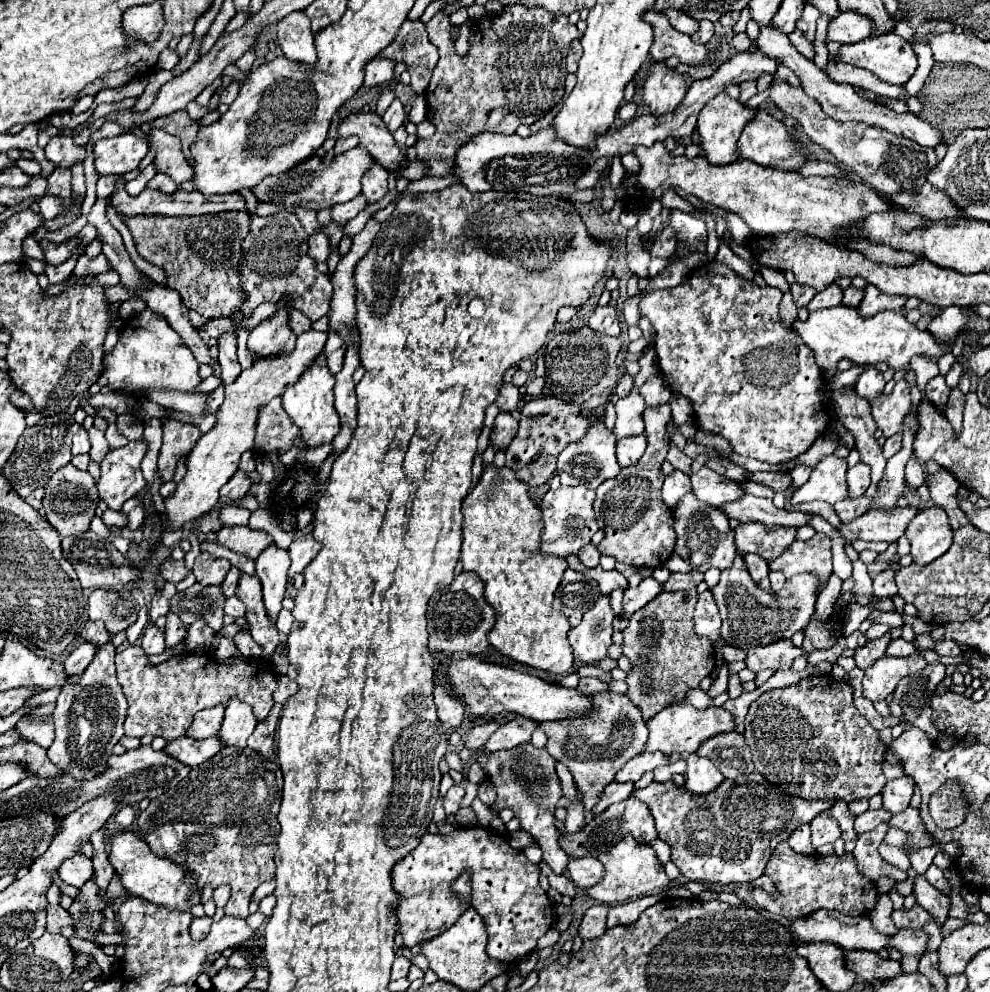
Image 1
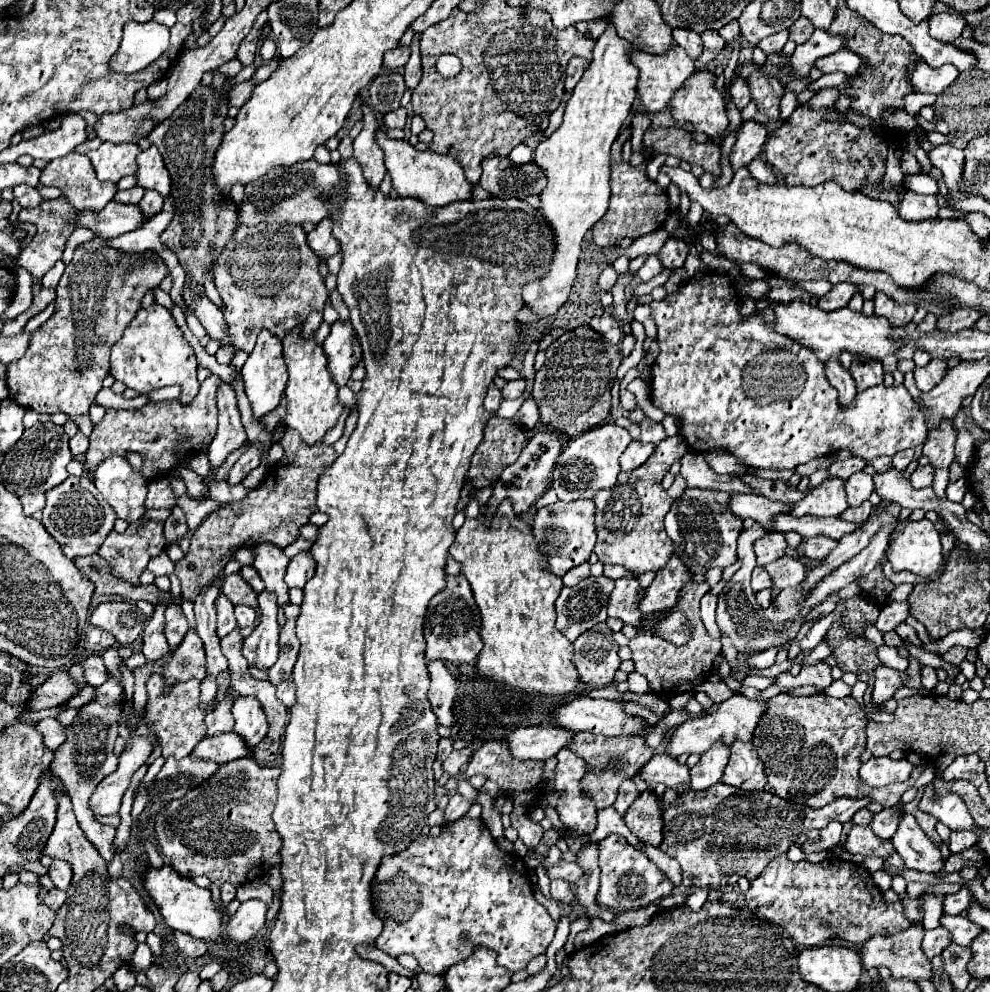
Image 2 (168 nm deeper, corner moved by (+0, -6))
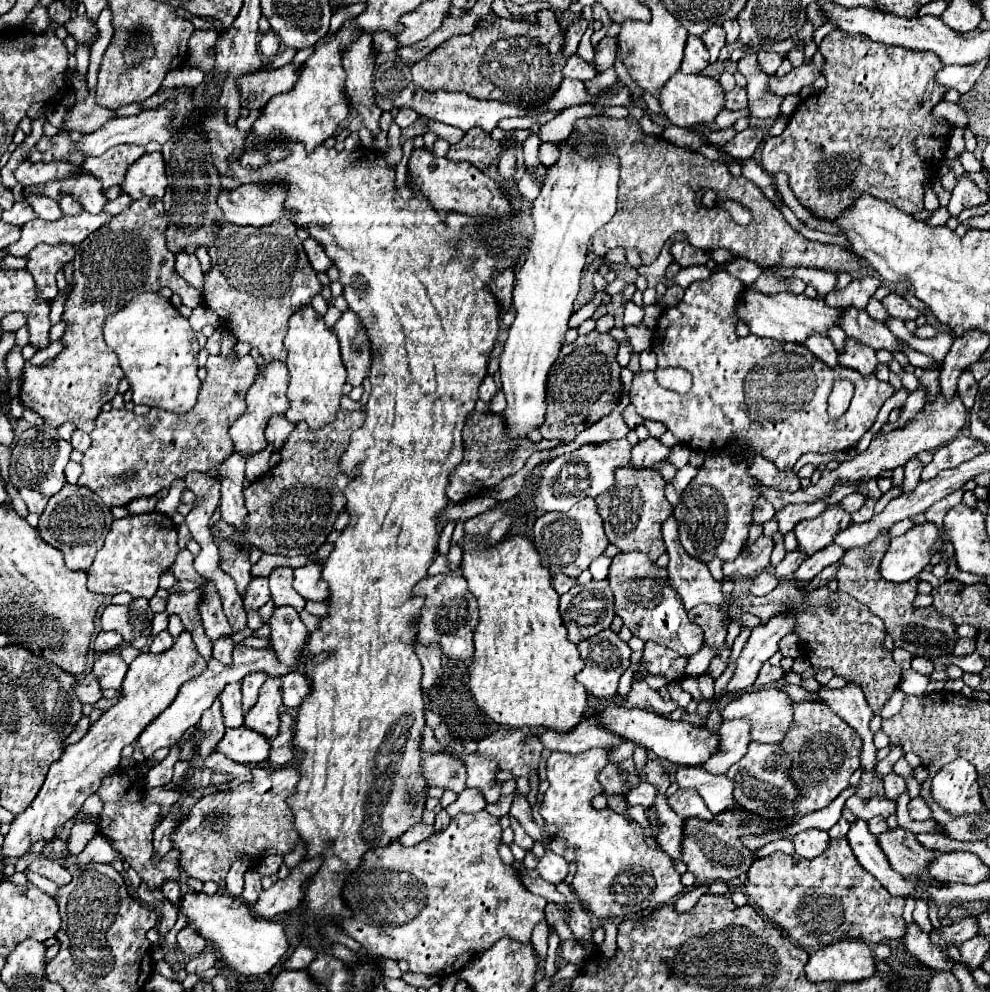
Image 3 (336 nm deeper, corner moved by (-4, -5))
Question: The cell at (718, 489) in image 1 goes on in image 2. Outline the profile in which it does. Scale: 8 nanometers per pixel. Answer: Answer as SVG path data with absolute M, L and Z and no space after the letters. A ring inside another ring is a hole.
M730 494L730 508L736 516L752 518L770 532L774 528L774 524L772 524L774 516L788 514L792 510L792 504L772 502L764 496L756 496L756 494Z

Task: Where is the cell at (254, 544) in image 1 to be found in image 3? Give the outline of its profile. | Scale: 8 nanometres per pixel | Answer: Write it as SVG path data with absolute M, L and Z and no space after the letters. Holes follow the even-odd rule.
M288 567L272 569L268 579L270 579L270 593L272 593L276 607L292 605L296 611L304 609L306 601L292 587L292 569L288 569Z

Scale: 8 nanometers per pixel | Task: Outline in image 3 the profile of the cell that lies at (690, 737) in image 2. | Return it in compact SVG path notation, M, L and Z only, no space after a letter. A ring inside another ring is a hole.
M776 687L742 693L722 709L722 719L742 717L748 717L752 725L752 741L778 743L792 723L792 701Z

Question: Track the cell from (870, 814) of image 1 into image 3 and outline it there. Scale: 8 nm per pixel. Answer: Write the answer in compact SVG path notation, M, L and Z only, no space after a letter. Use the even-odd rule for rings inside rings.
M916 797L910 801L908 805L908 813L910 813L910 819L912 821L924 821L924 819L930 819L930 807L924 803L922 797Z

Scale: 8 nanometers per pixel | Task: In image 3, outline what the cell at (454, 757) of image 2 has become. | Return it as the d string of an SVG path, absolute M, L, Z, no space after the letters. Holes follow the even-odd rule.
M440 753L440 755L424 755L424 777L430 787L442 787L450 789L454 793L462 793L466 789L466 773L464 765L456 761L450 753Z

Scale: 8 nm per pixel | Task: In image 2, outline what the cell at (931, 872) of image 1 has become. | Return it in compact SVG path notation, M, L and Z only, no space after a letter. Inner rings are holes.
M960 888L960 892L948 894L944 898L944 912L946 914L960 914L960 912L970 908L970 902L972 902L970 890L968 888Z

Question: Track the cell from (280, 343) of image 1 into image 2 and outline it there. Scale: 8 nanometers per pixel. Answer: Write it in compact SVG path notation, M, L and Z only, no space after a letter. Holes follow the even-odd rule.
M262 330L256 342L256 348L250 352L246 364L242 366L242 378L244 378L244 390L252 406L254 420L262 420L268 412L276 410L280 406L280 400L286 390L286 378L288 372L284 370L284 358L282 358L282 342L274 338L274 334L268 334L268 330Z

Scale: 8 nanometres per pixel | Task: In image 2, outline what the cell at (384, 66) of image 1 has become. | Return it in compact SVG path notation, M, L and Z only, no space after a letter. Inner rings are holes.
M396 46L394 50L388 50L388 54L384 54L384 68L386 70L398 70L398 68L404 68L408 58L412 54L412 48L410 46Z

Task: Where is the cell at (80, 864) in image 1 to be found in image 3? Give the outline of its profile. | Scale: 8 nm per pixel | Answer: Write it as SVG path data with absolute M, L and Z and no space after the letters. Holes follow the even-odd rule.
M34 859L30 865L28 865L28 871L32 873L40 873L44 877L48 877L50 881L54 881L58 887L62 885L68 885L70 883L70 873L68 869L64 869L62 865L50 861L50 859Z

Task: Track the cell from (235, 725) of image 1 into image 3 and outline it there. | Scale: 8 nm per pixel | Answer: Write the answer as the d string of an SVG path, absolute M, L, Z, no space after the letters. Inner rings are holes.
M268 677L260 687L258 703L244 715L244 725L256 733L262 733L266 739L276 737L278 733L278 715L282 711L280 681Z

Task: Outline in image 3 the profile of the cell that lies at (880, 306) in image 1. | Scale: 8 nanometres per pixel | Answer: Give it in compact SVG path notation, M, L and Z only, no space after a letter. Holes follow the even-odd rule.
M890 293L882 299L882 305L886 307L886 311L896 317L896 319L902 319L902 321L910 321L910 319L916 319L920 315L918 309L914 309L902 295L898 293Z

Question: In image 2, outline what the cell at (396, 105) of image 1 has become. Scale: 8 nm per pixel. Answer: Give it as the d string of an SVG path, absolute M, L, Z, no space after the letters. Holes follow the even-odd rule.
M398 108L398 110L392 110L392 112L384 114L384 124L388 128L404 128L406 126L406 110Z

